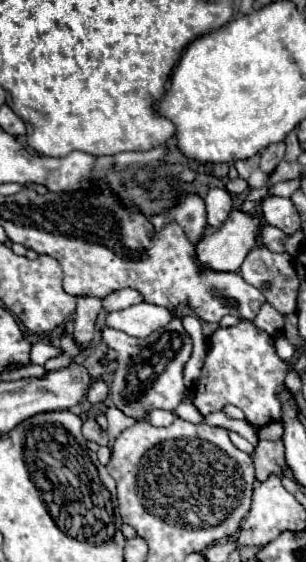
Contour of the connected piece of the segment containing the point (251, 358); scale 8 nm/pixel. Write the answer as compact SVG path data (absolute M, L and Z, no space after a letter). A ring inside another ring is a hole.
M241 321L235 327L213 331L209 343L213 343L213 347L205 357L201 377L195 385L193 405L203 415L221 411L229 403L237 405L255 429L279 421L281 403L277 399L277 391L285 379L285 361L277 357L271 337L251 321Z

